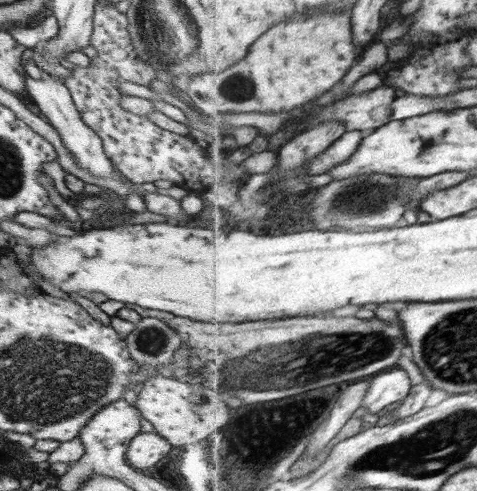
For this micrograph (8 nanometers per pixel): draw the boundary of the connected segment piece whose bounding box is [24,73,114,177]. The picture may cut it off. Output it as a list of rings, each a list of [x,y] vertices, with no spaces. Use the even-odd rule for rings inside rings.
[[[27,73],[24,74],[24,77],[25,88],[32,96],[32,100],[34,100],[42,114],[48,118],[48,123],[60,133],[65,147],[76,158],[78,166],[96,176],[112,177],[113,164],[106,156],[102,139],[96,134],[96,131],[93,131],[81,120],[80,114],[76,111],[73,104],[70,91],[63,83],[63,80],[47,73],[39,80],[31,78]]]

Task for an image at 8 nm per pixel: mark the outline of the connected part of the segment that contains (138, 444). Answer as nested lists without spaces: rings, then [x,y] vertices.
[[[156,432],[138,433],[129,444],[126,454],[127,464],[134,470],[144,472],[142,468],[150,468],[171,451],[171,444],[160,438]]]

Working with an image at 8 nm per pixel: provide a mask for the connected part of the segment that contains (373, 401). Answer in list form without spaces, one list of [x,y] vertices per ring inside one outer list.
[[[400,366],[375,375],[372,382],[363,407],[374,414],[382,414],[394,402],[403,401],[414,388],[410,374]]]

